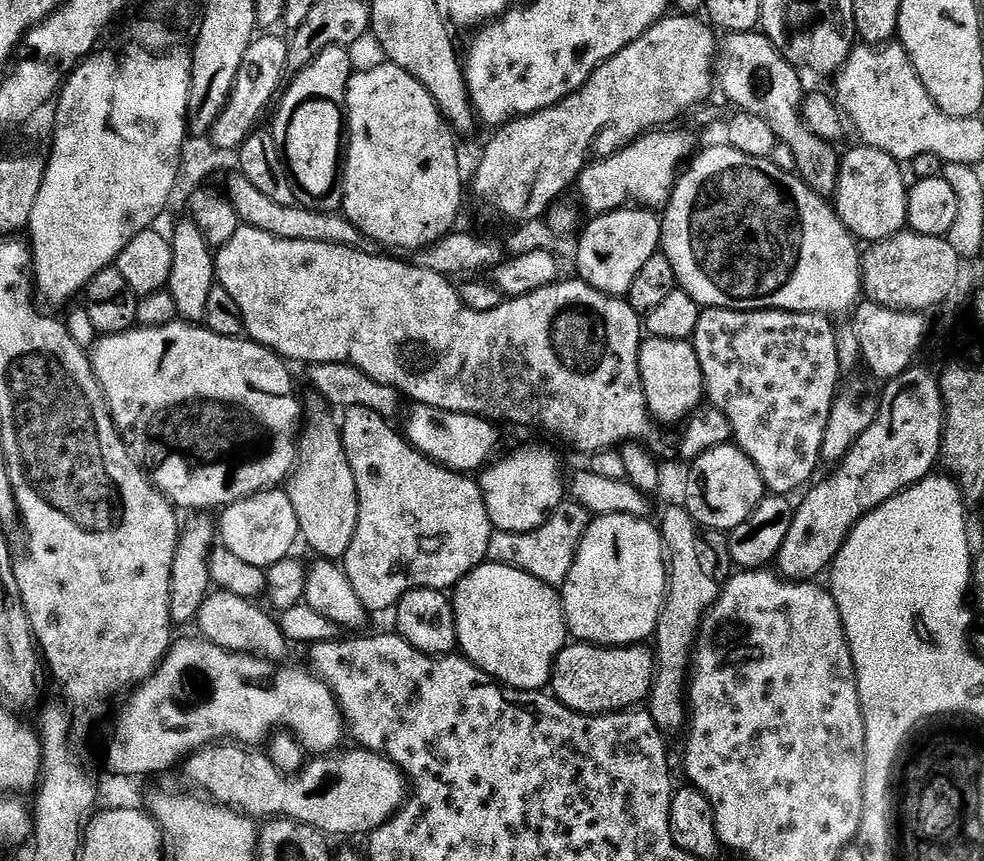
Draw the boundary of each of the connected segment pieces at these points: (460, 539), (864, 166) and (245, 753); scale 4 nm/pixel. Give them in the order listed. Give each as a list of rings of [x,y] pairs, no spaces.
[[[366,406],[343,409],[338,423],[340,441],[350,462],[356,483],[358,518],[350,546],[342,561],[342,569],[361,609],[384,612],[409,588],[451,589],[487,557],[490,525],[484,495],[471,475],[441,468],[433,460],[417,452],[403,435],[387,424],[381,413]]]
[[[859,146],[852,148],[848,153],[839,157],[840,168],[836,172],[834,193],[834,207],[840,215],[840,220],[848,228],[848,231],[856,237],[857,241],[875,242],[885,240],[898,232],[905,231],[908,222],[908,189],[909,185],[904,184],[904,176],[900,173],[901,165],[891,156],[877,148]]]
[[[239,742],[207,745],[188,764],[193,782],[201,784],[215,803],[246,817],[296,820],[328,838],[371,833],[392,816],[392,798],[398,797],[404,787],[403,773],[396,765],[369,748],[352,746],[349,752],[316,754],[312,761],[309,759],[297,771],[289,773],[276,768],[263,751],[252,751],[256,750]]]

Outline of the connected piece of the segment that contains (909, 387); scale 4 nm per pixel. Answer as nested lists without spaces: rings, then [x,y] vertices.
[[[913,366],[887,381],[883,388],[880,405],[874,408],[869,428],[835,465],[836,473],[821,484],[813,483],[807,489],[808,497],[793,511],[792,521],[780,544],[778,572],[781,577],[797,582],[816,578],[835,560],[860,517],[903,488],[923,480],[938,464],[940,441],[944,439],[944,399],[937,377],[924,368]]]

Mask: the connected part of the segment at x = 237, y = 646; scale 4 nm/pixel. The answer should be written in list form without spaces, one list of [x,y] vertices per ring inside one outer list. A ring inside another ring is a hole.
[[[219,590],[209,591],[198,610],[194,624],[200,627],[199,635],[214,646],[264,660],[280,660],[290,649],[290,642],[282,634],[279,623],[272,620],[247,596],[230,594]]]

